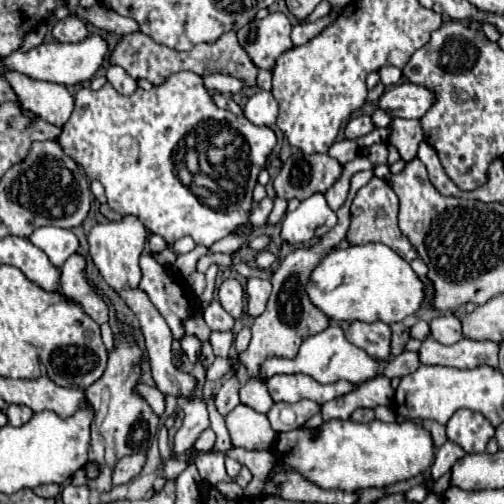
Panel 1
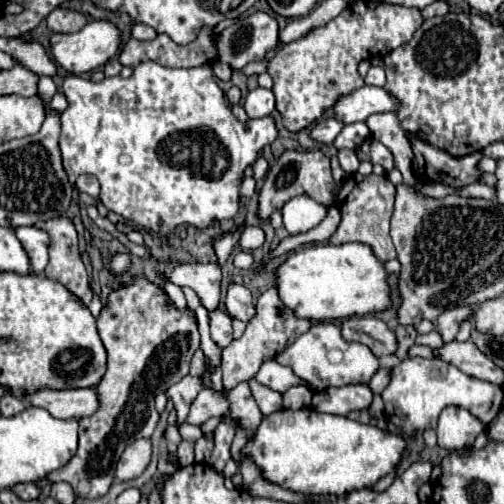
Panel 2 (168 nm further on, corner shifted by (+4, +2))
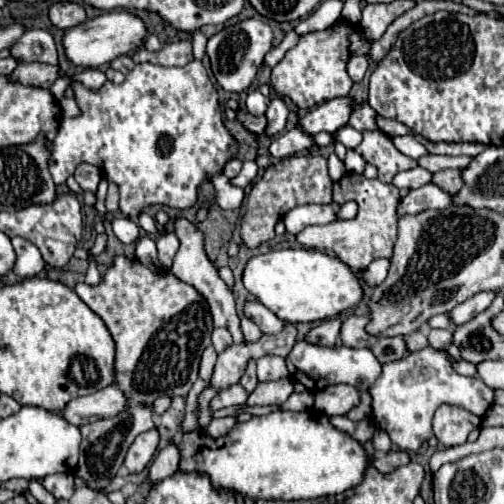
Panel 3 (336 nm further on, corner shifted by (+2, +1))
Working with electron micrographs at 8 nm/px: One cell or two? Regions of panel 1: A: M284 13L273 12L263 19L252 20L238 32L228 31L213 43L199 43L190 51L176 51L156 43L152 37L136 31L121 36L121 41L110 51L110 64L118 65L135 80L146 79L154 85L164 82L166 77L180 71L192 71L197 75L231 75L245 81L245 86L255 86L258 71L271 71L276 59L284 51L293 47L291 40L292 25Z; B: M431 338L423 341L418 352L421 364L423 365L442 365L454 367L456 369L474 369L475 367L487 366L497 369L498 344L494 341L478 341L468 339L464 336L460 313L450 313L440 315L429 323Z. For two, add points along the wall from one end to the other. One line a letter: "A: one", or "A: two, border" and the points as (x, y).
A: two, border (237, 32), (237, 42), (248, 58), (259, 69)
B: two, border (464, 337), (451, 344), (443, 344), (433, 337), (431, 338)

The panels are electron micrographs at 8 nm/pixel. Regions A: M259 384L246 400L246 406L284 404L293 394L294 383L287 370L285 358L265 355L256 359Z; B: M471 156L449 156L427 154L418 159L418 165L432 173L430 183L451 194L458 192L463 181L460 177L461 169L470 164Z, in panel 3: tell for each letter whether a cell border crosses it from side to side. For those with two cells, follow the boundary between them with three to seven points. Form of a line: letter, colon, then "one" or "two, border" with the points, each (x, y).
A: two, border (288, 377), (261, 381), (259, 383)
B: two, border (460, 169), (458, 167), (446, 168), (432, 173)

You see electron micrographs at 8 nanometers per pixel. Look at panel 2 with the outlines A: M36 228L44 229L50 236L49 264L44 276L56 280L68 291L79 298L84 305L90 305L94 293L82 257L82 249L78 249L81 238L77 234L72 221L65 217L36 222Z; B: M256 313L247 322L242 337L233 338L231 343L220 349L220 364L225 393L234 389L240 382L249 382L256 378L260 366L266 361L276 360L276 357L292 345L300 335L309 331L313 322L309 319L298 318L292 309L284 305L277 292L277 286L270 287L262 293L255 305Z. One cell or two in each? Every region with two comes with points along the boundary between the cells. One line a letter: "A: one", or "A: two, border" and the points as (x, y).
A: one
B: one

